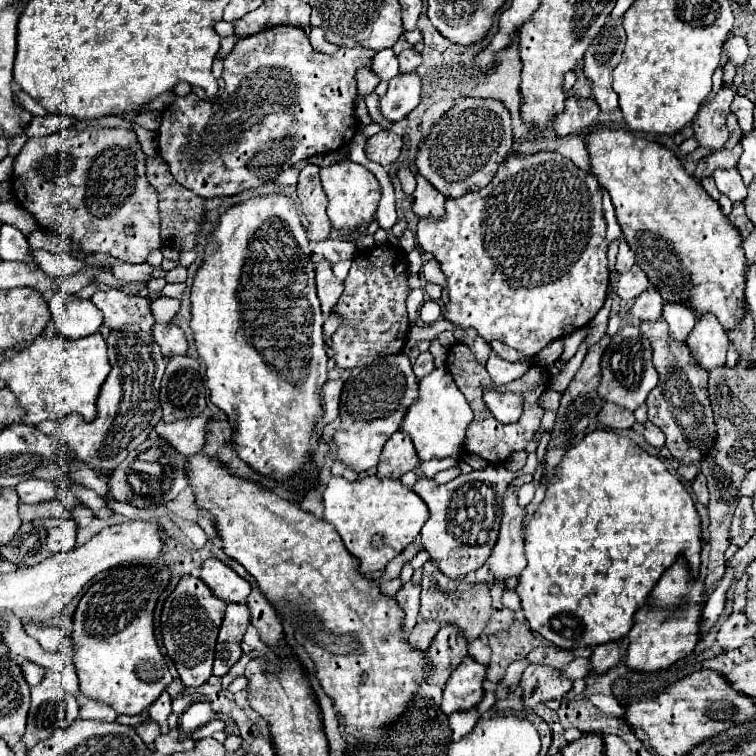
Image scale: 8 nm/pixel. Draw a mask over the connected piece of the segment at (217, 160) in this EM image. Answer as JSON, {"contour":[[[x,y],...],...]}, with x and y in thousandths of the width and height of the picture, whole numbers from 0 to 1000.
{"contour":[[[357,36],[352,41],[344,41],[339,46],[331,46],[331,49],[323,49],[323,52],[315,52],[310,65],[299,73],[296,78],[296,120],[291,126],[291,131],[283,136],[283,134],[267,134],[267,142],[265,142],[265,128],[251,123],[249,128],[233,128],[233,134],[217,147],[214,152],[214,165],[209,171],[209,200],[212,200],[212,208],[222,216],[225,221],[225,229],[230,231],[230,237],[254,250],[259,258],[265,261],[296,261],[296,258],[310,258],[310,255],[317,255],[323,250],[336,250],[362,234],[368,234],[376,224],[381,224],[384,218],[399,213],[399,210],[407,210],[413,205],[423,205],[423,202],[434,202],[434,200],[447,200],[450,194],[458,194],[460,192],[460,171],[463,171],[463,184],[468,181],[471,176],[471,155],[468,152],[468,123],[471,123],[471,91],[476,86],[489,86],[489,78],[492,78],[495,67],[487,67],[481,62],[468,62],[468,65],[447,65],[442,73],[429,73],[429,70],[421,70],[413,65],[410,54],[407,54],[407,46],[397,38],[397,36]]]}

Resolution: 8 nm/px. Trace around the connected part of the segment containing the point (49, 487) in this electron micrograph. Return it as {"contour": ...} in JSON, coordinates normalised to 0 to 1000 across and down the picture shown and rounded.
{"contour":[[[34,634],[34,636],[24,639],[21,652],[24,652],[29,665],[48,668],[48,665],[56,665],[56,663],[69,663],[77,655],[77,647],[74,647],[74,642],[69,636]]]}

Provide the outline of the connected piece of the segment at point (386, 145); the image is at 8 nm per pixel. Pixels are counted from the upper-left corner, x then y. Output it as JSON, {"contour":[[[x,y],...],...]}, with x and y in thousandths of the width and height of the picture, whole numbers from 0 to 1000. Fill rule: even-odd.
{"contour":[[[505,171],[495,181],[484,184],[484,205],[489,213],[500,218],[521,216],[529,208],[529,197],[532,197],[532,181],[513,171]]]}

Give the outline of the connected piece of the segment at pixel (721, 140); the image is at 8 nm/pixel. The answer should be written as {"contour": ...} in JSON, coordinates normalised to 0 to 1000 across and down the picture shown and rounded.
{"contour":[[[955,115],[942,136],[929,139],[923,152],[915,160],[918,184],[923,187],[923,194],[937,200],[950,200],[963,187],[963,171],[960,171],[960,155],[966,149],[966,136],[971,131],[971,120],[966,115]]]}

